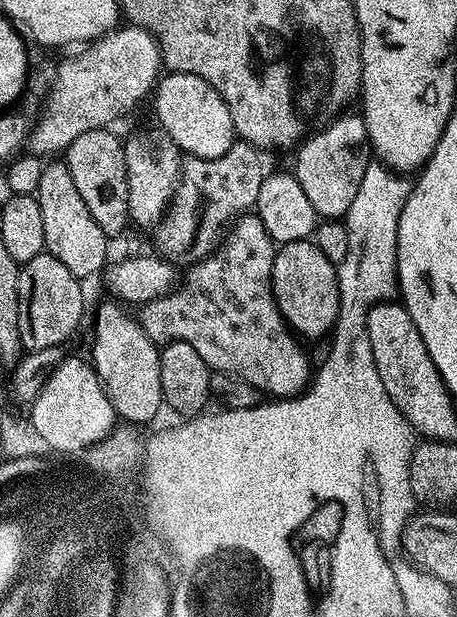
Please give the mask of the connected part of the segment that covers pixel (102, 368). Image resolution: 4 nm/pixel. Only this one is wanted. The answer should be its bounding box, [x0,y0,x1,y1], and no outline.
[92,302,164,425]

